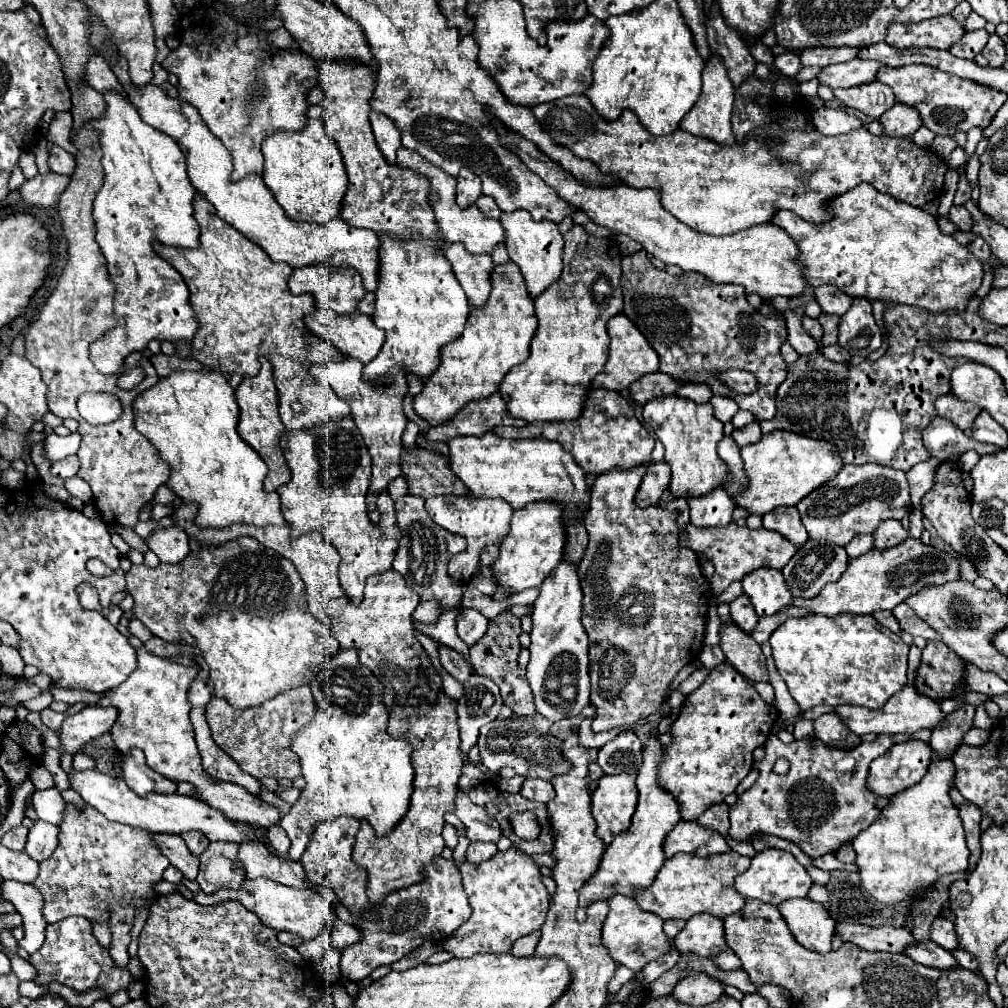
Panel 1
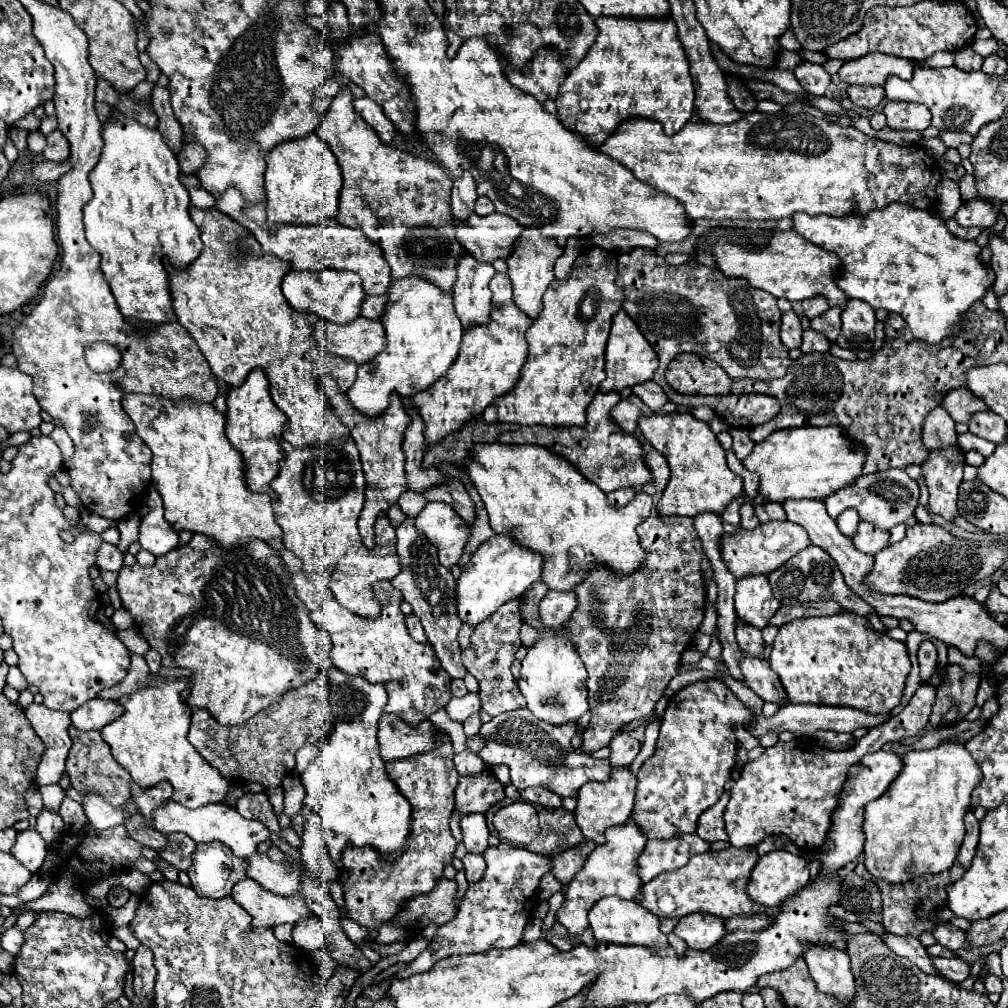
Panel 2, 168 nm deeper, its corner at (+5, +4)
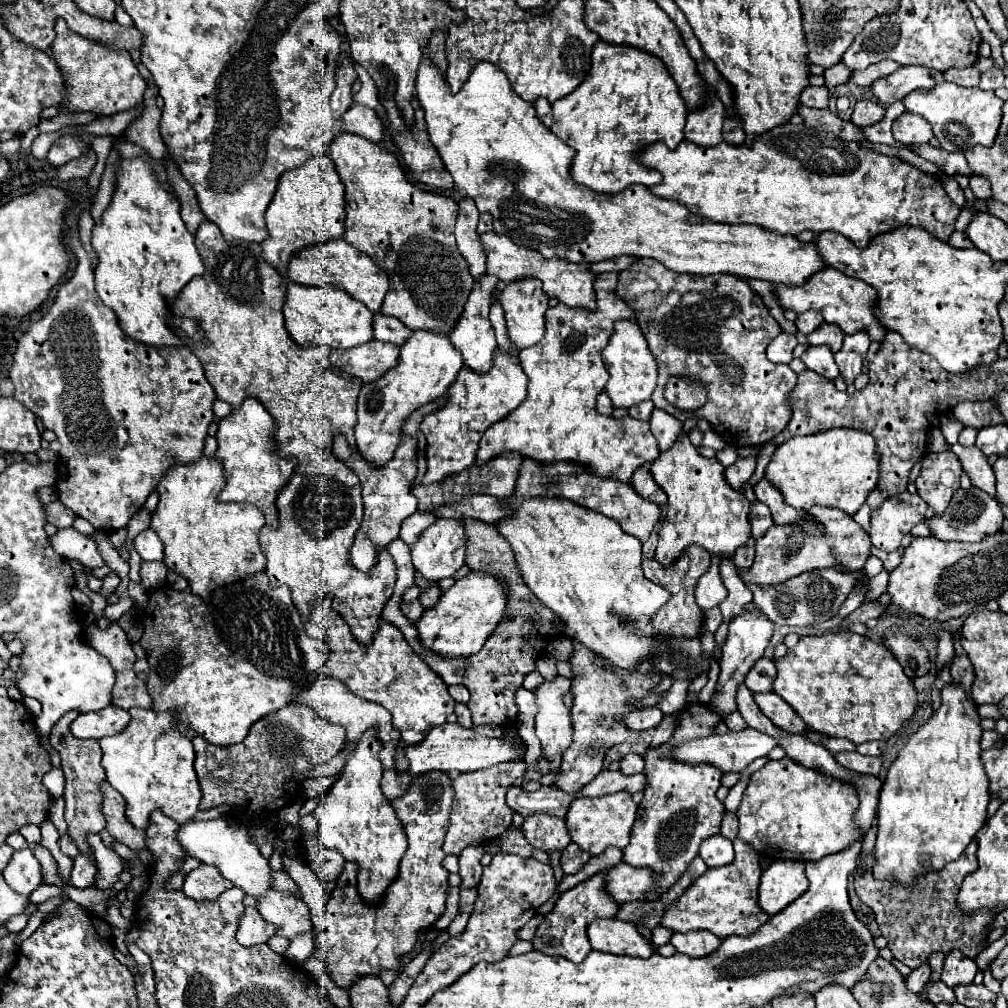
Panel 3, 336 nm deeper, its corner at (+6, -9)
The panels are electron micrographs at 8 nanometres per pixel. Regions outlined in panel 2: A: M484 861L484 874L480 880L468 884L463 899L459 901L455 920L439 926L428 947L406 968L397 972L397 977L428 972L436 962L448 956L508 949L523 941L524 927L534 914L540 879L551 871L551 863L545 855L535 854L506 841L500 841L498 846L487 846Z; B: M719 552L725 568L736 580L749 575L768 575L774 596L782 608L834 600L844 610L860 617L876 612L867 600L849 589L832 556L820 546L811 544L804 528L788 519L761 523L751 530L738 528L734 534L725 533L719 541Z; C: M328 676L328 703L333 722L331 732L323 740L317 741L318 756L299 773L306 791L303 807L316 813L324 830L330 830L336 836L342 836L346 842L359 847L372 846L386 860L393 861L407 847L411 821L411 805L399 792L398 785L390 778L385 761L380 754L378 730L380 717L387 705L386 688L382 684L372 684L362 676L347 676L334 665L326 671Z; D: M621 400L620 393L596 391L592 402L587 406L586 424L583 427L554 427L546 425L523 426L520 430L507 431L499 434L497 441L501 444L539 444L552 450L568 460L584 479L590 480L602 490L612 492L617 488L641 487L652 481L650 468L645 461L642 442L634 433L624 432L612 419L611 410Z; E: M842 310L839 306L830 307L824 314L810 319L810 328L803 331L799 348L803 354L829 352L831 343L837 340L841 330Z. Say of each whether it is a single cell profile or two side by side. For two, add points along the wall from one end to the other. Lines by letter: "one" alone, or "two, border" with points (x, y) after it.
A: one
B: two, border (811, 544), (797, 551), (768, 575)
C: one
D: one
E: two, border (810, 328), (812, 327), (819, 331), (830, 343)

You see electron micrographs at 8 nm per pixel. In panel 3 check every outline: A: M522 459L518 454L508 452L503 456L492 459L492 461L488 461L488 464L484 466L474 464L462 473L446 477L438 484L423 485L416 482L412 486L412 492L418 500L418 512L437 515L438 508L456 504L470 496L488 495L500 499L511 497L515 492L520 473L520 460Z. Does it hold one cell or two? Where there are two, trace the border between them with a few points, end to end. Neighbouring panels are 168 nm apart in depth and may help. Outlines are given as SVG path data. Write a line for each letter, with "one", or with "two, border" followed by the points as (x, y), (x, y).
A: one

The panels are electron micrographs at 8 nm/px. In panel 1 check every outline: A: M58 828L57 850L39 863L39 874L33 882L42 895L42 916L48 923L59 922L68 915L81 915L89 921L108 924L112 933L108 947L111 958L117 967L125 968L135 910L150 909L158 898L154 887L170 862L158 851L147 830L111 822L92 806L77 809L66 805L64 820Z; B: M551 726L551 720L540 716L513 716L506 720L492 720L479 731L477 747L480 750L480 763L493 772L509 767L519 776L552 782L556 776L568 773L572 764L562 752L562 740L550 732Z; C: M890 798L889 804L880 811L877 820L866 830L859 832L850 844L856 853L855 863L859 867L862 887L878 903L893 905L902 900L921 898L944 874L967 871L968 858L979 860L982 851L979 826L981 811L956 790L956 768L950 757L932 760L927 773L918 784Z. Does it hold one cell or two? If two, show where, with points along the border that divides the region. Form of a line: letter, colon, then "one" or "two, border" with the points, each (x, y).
A: one
B: one
C: two, border (955, 789), (953, 788), (949, 795), (958, 810), (969, 857)

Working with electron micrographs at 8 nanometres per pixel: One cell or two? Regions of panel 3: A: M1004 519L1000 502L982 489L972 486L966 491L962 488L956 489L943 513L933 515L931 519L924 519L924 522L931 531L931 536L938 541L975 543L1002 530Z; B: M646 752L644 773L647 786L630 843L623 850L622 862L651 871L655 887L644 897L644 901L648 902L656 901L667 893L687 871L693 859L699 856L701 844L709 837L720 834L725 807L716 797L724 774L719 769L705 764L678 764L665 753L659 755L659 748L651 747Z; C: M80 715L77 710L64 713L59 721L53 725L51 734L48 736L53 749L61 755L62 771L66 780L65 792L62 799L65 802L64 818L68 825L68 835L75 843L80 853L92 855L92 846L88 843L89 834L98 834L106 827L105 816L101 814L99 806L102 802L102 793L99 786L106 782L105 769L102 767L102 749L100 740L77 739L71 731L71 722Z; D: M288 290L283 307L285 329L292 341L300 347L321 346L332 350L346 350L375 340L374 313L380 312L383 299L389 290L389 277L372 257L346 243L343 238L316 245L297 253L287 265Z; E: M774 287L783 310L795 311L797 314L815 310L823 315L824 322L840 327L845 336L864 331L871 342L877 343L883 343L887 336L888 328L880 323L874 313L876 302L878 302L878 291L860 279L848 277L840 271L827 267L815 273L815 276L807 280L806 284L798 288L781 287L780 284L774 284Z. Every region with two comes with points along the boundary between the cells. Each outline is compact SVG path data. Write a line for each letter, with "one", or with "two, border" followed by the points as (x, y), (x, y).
A: one
B: one
C: one
D: two, border (288, 281), (340, 288), (362, 302), (373, 313)
E: one

